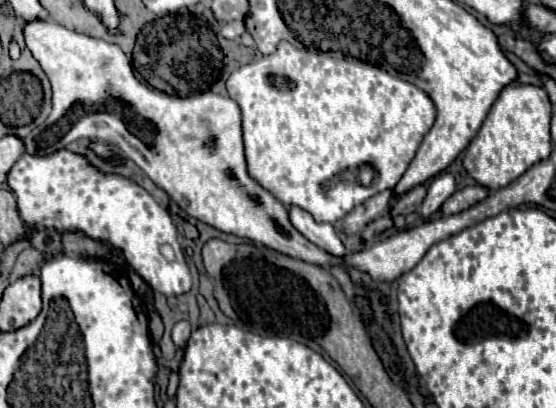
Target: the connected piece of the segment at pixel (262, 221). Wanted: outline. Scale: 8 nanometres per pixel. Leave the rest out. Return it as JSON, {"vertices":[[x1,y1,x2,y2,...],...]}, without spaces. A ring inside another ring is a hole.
{"vertices":[[30,20,22,26,22,32,26,48,40,62,42,70,46,72,52,84,52,112,42,124,42,132,30,132,24,138,26,154,48,156,62,150,66,144,78,138,100,138,104,142,112,142,130,160,134,160,148,174,148,178,160,190,164,190,170,196,170,200,176,202,188,216,220,232,260,242,270,250,310,264,318,266,340,264,336,262,336,258,328,258,328,254,324,254,324,250,320,250,318,246,312,246,312,242,308,242,292,226,288,218,288,208,248,174,242,144,240,108,230,96,204,92,180,98,168,96,156,88,148,88,134,76,130,58,116,44,78,34,60,24,52,24,52,20]]}

